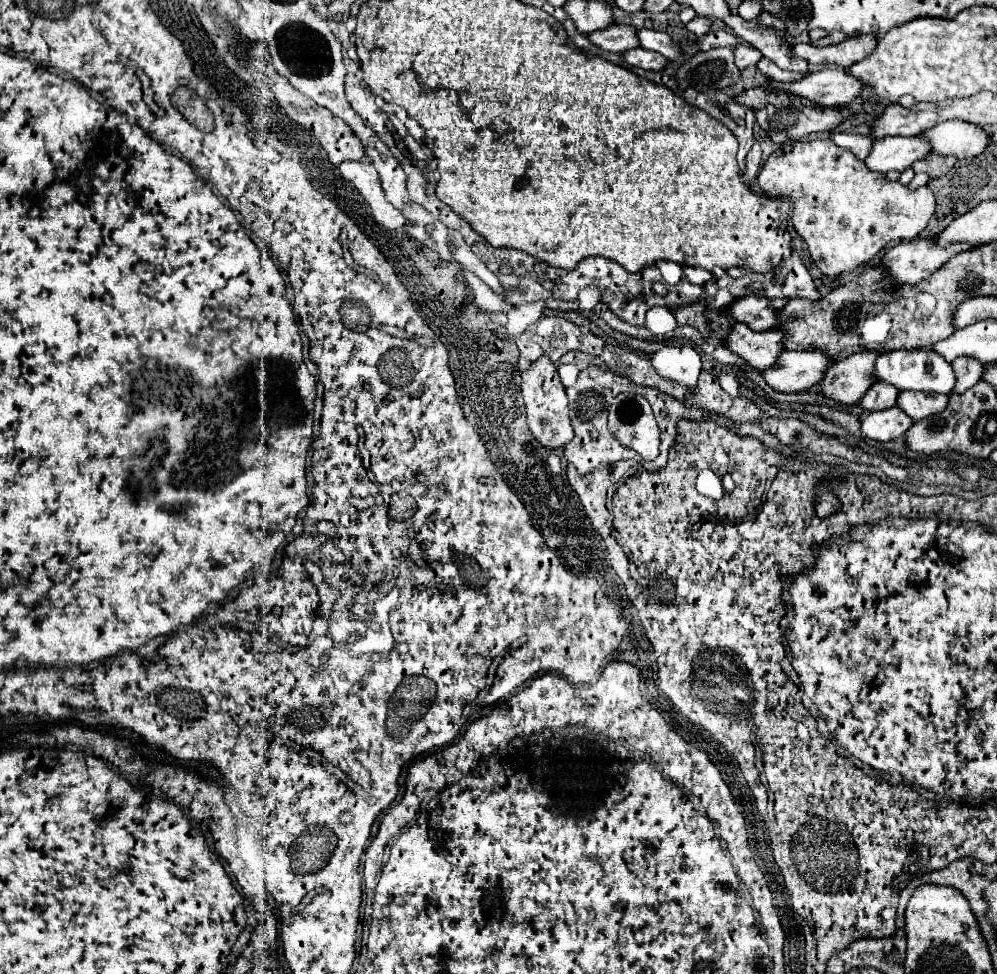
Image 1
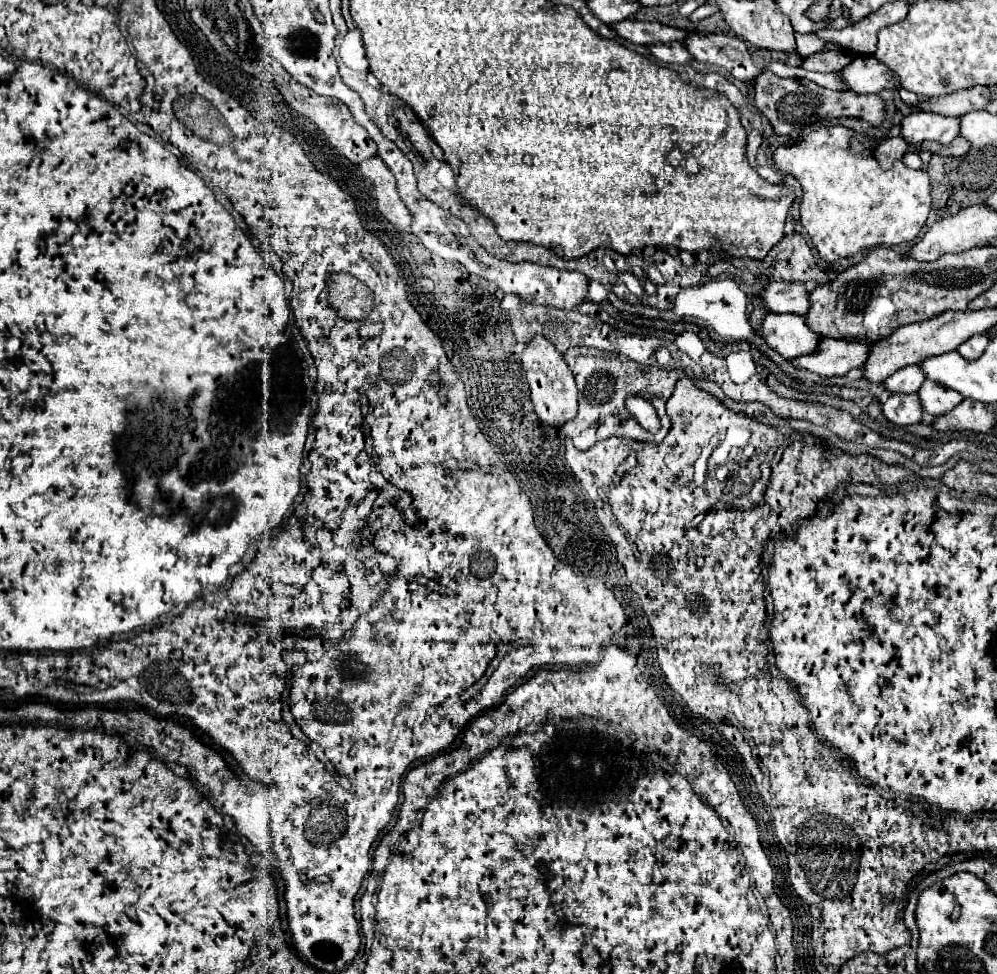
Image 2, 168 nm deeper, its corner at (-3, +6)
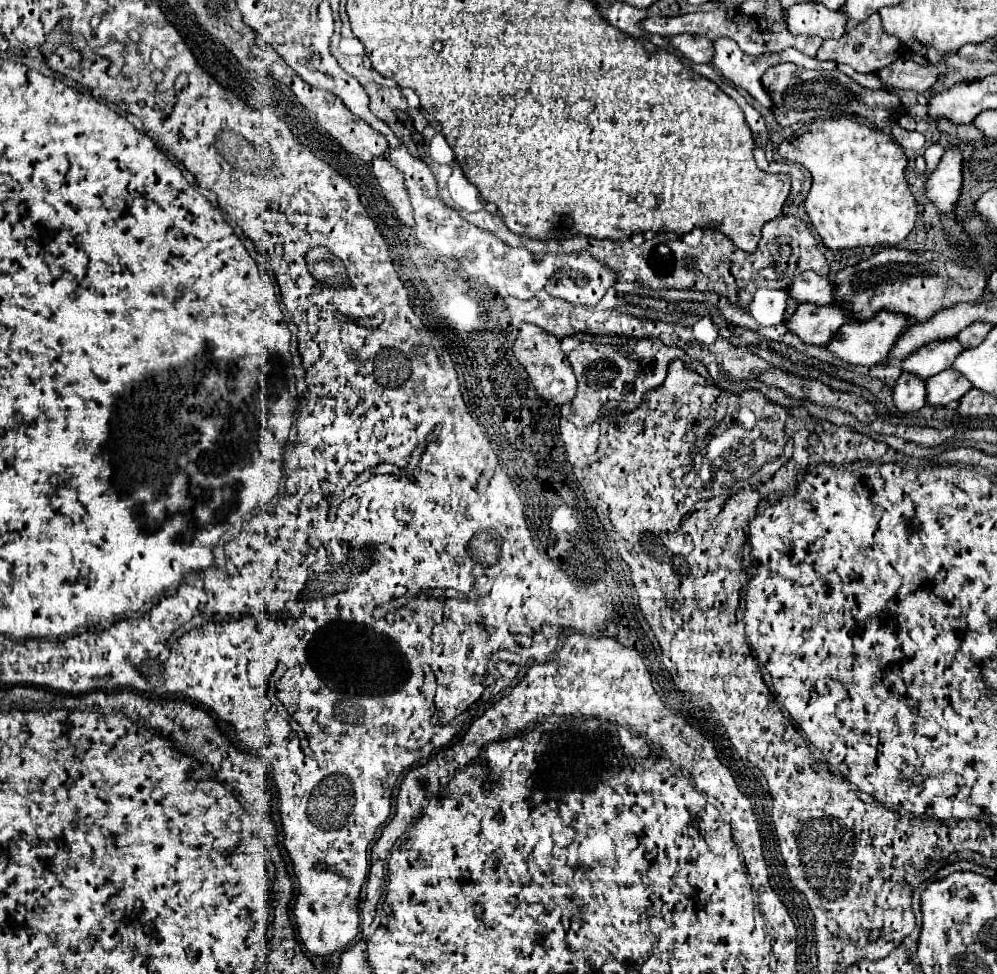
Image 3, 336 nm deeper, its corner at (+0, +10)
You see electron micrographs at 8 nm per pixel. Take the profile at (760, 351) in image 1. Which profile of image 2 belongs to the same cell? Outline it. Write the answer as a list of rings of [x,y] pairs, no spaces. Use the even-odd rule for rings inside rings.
[[[769,314],[759,334],[787,360],[811,354],[821,340],[799,314]]]

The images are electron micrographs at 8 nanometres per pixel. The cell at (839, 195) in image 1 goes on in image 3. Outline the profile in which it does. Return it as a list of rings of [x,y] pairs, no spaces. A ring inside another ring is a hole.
[[[850,118],[816,120],[808,126],[806,134],[796,136],[794,140],[784,140],[778,148],[778,154],[784,160],[802,164],[806,170],[810,170],[812,188],[806,196],[804,208],[814,230],[830,250],[858,246],[896,246],[912,232],[918,218],[918,204],[906,180],[908,158],[902,146],[898,146],[888,134],[858,124]]]

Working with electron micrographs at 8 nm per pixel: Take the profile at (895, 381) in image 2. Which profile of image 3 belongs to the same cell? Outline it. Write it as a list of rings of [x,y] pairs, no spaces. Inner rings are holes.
[[[952,338],[950,342],[932,342],[932,346],[924,346],[916,350],[916,354],[904,358],[900,362],[900,368],[904,372],[912,372],[918,378],[926,380],[946,370],[960,352],[962,352],[962,346],[958,344],[956,338]]]

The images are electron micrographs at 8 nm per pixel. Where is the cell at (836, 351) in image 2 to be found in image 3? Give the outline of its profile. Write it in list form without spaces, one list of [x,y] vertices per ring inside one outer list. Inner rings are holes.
[[[878,312],[876,318],[870,322],[846,322],[834,336],[832,342],[828,342],[828,350],[838,356],[844,364],[860,364],[860,366],[874,366],[882,364],[884,358],[888,356],[892,342],[898,338],[898,334],[908,326],[908,318],[904,314],[894,314],[894,312]]]

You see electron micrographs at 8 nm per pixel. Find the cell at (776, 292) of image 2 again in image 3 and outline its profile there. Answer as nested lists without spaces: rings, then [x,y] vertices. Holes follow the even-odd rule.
[[[814,272],[798,274],[794,282],[788,286],[788,292],[798,304],[812,302],[816,306],[824,306],[824,304],[834,302],[834,286],[830,278],[818,276]]]

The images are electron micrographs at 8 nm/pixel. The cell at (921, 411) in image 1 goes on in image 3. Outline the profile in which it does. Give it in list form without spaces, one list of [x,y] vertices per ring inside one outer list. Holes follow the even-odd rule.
[[[944,370],[926,380],[926,402],[930,406],[946,406],[950,402],[958,402],[972,384],[958,374],[956,370]]]

